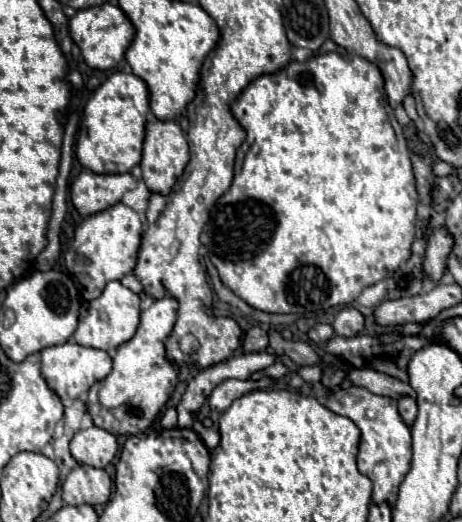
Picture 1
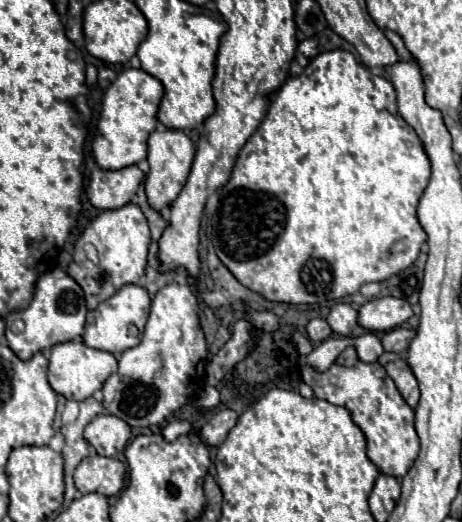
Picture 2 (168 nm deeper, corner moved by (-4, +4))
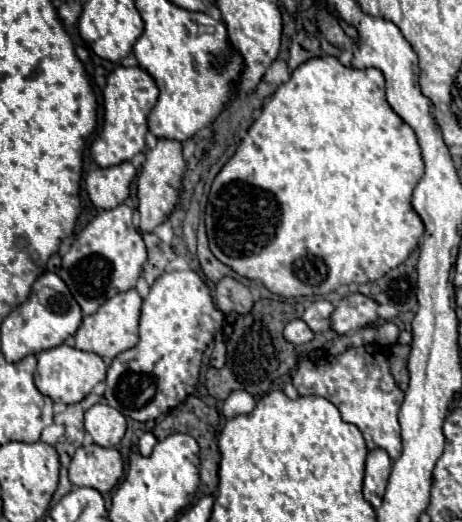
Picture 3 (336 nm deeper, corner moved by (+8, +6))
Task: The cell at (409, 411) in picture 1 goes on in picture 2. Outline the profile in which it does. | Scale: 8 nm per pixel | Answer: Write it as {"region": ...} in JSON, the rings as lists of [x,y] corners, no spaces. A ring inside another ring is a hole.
{"region":[[[404,359],[390,361],[390,363],[386,363],[386,371],[388,371],[388,375],[394,379],[394,383],[396,383],[400,395],[404,397],[404,401],[406,401],[412,409],[416,409],[418,397],[420,397],[420,393],[418,393],[418,381],[416,381],[416,377],[412,375],[412,371],[408,369],[406,361],[404,361]]]}

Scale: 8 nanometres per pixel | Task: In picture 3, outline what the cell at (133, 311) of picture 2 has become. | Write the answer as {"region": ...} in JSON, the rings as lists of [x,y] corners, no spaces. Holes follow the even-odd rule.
{"region":[[[130,289],[126,293],[114,295],[108,299],[94,315],[86,315],[80,329],[76,331],[76,349],[80,351],[90,351],[100,357],[110,357],[114,359],[118,353],[132,349],[138,343],[138,319],[140,319],[140,307],[142,307],[142,297],[138,295],[136,289]]]}

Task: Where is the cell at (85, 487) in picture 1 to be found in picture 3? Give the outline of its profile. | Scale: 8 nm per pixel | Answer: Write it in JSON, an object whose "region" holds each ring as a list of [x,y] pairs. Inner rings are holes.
{"region":[[[80,447],[70,463],[70,483],[78,487],[94,487],[100,493],[110,491],[124,473],[124,459],[114,447]]]}

